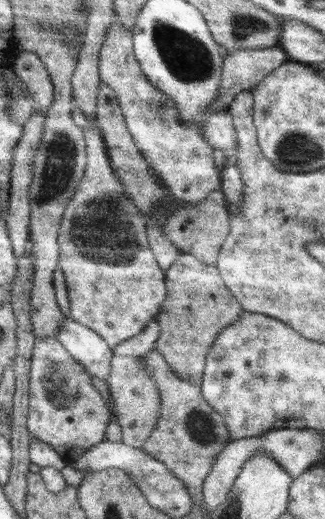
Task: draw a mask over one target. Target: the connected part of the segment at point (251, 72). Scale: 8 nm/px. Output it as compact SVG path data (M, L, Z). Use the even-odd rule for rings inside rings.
M280 46L263 49L240 49L223 58L221 83L211 108L228 107L243 90L251 91L271 70L288 60Z

